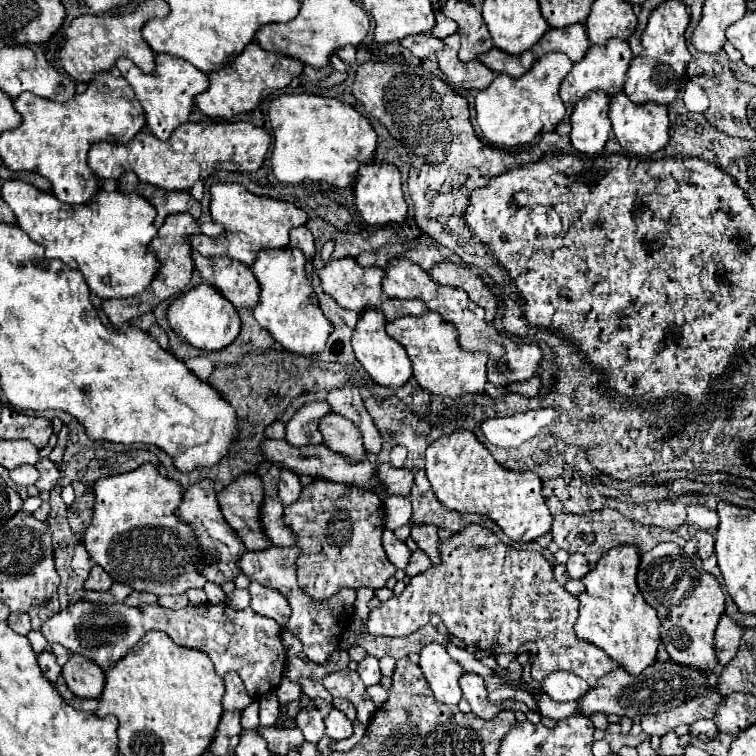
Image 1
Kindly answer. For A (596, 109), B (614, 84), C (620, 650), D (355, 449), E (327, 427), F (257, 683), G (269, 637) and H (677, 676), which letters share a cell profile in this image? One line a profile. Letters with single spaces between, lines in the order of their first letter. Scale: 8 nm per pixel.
A
B
C
D E
F G
H

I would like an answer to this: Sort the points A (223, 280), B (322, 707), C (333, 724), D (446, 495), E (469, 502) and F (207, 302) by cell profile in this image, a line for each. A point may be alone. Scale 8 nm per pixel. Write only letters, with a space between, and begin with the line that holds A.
A
B
C
D E
F

